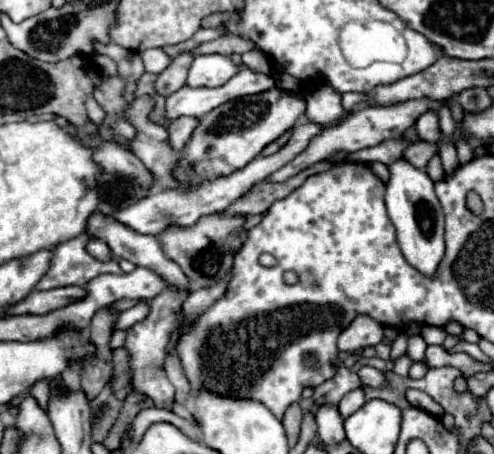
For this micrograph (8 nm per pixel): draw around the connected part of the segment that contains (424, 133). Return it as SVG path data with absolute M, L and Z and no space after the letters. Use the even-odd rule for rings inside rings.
M424 112L418 122L416 122L416 128L418 128L418 136L420 140L424 142L432 142L436 144L438 138L440 138L440 128L438 128L438 116L434 112Z

